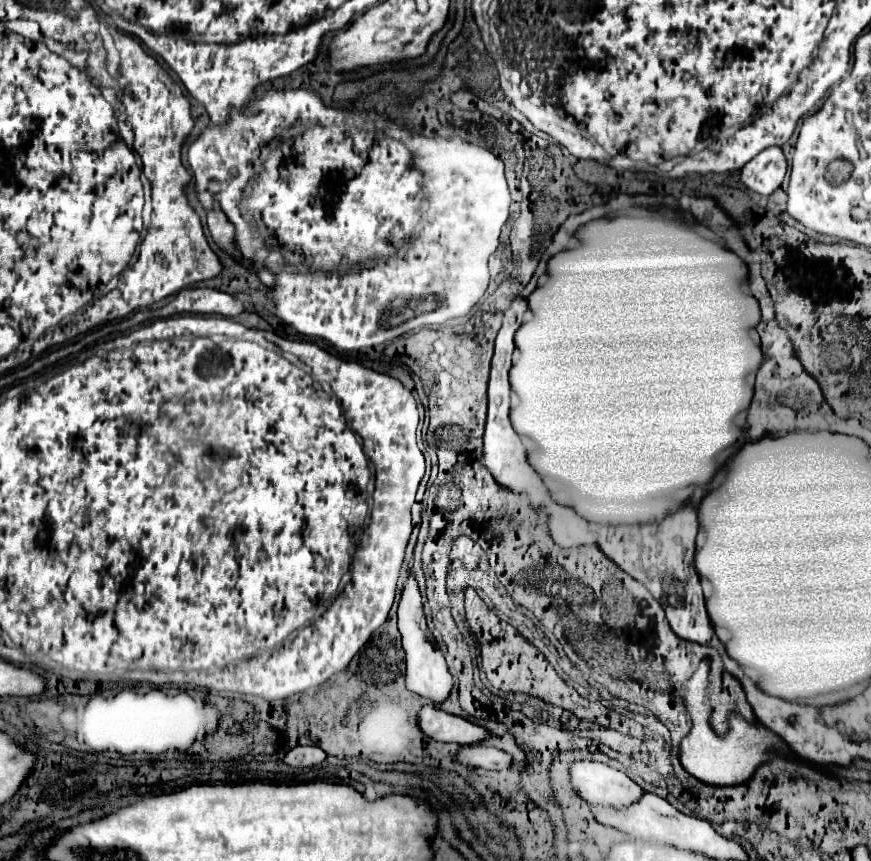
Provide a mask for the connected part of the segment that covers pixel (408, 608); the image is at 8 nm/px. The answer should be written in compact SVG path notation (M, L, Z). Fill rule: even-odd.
M409 578L409 582L405 584L397 614L399 614L399 632L403 636L403 648L407 654L407 688L419 696L429 698L435 704L441 704L451 692L453 678L447 670L447 664L439 646L435 644L433 636L427 630L425 614L423 614L423 600L421 600L417 582L413 578Z

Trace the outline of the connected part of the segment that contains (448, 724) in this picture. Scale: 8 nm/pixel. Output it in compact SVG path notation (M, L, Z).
M425 704L417 712L419 730L439 742L455 742L455 744L475 744L485 740L489 734L485 728L471 724L469 720L449 714L435 704Z

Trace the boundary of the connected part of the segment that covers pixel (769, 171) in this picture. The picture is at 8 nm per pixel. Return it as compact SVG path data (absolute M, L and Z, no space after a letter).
M767 148L747 166L743 166L741 182L747 186L747 190L757 192L761 196L769 196L781 186L785 172L787 162L781 148Z

